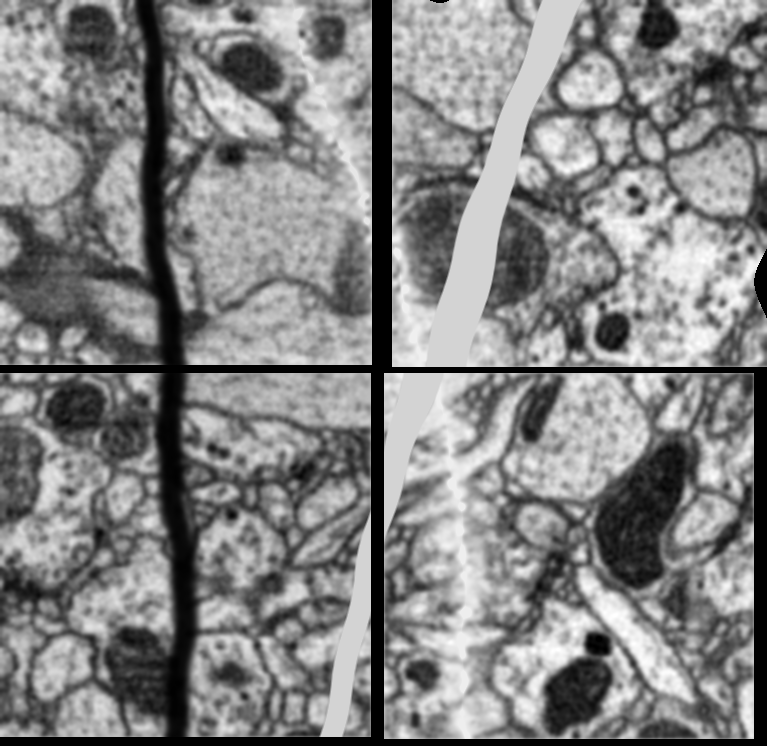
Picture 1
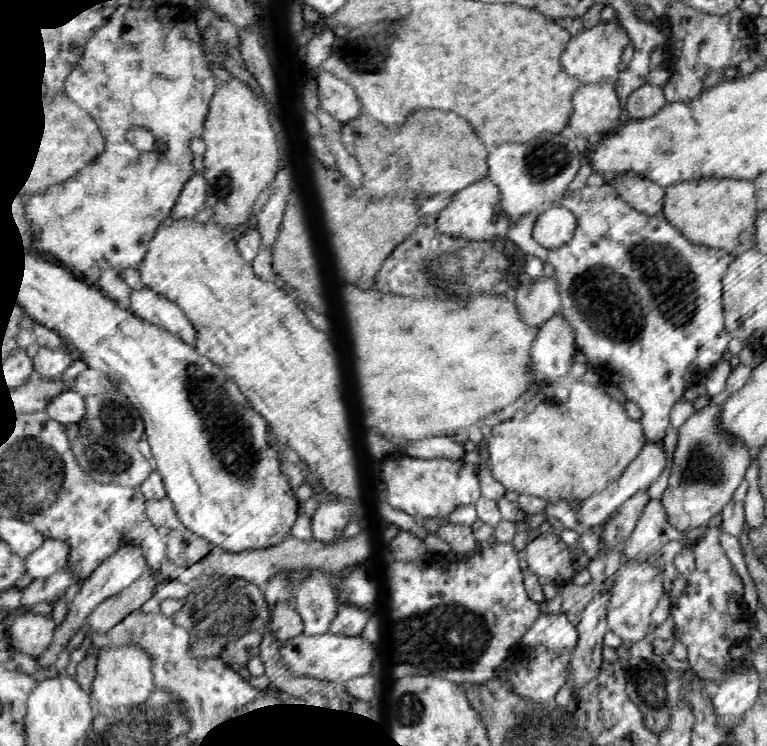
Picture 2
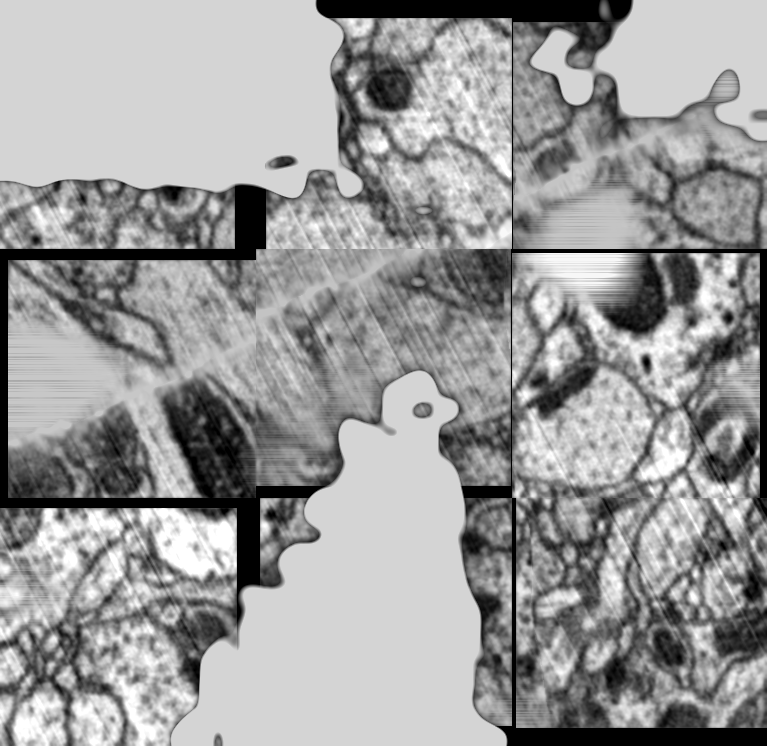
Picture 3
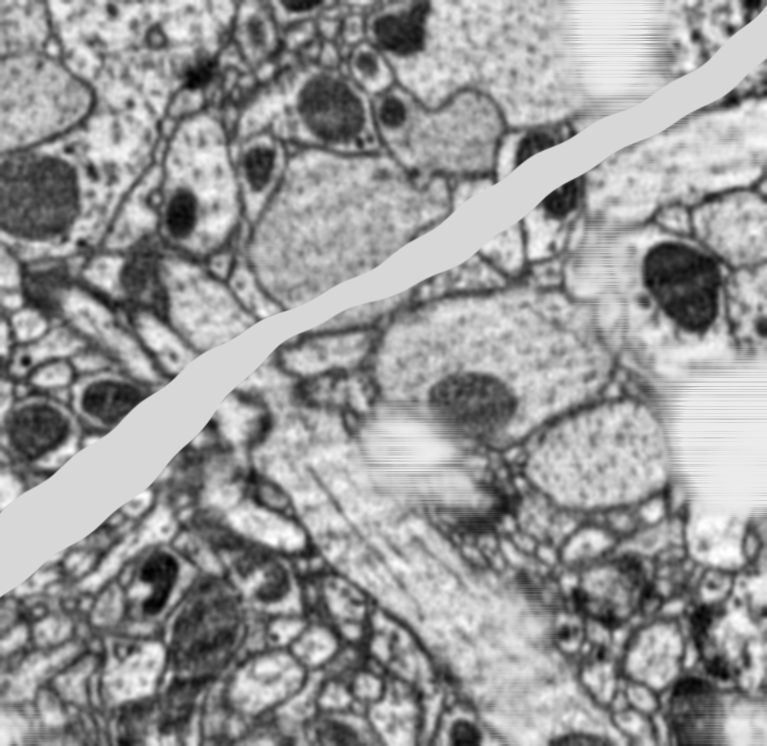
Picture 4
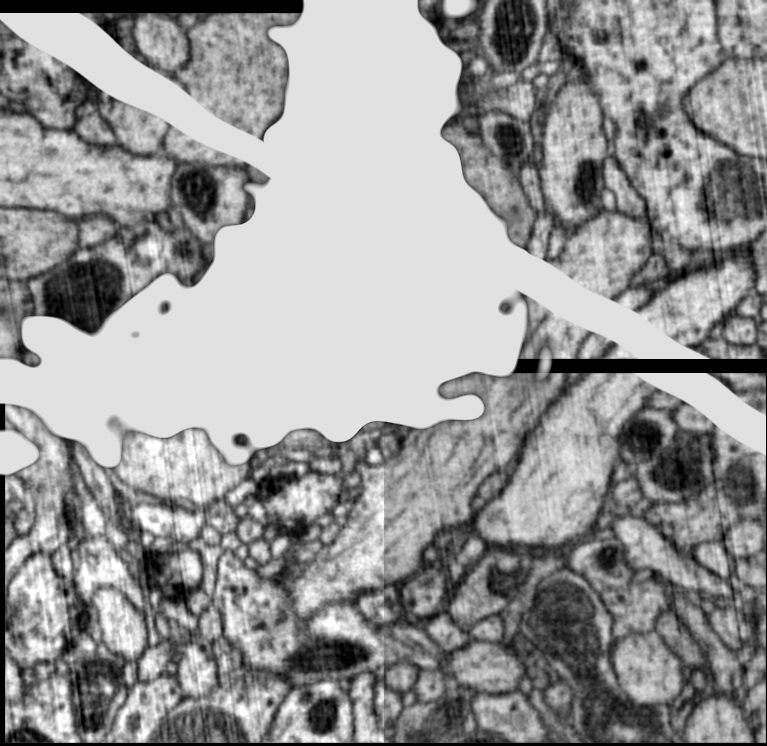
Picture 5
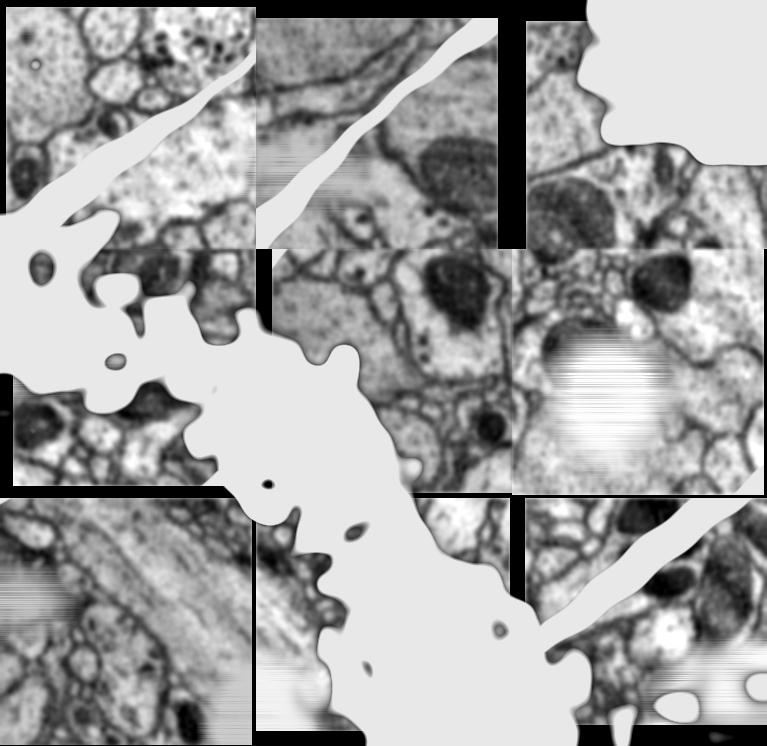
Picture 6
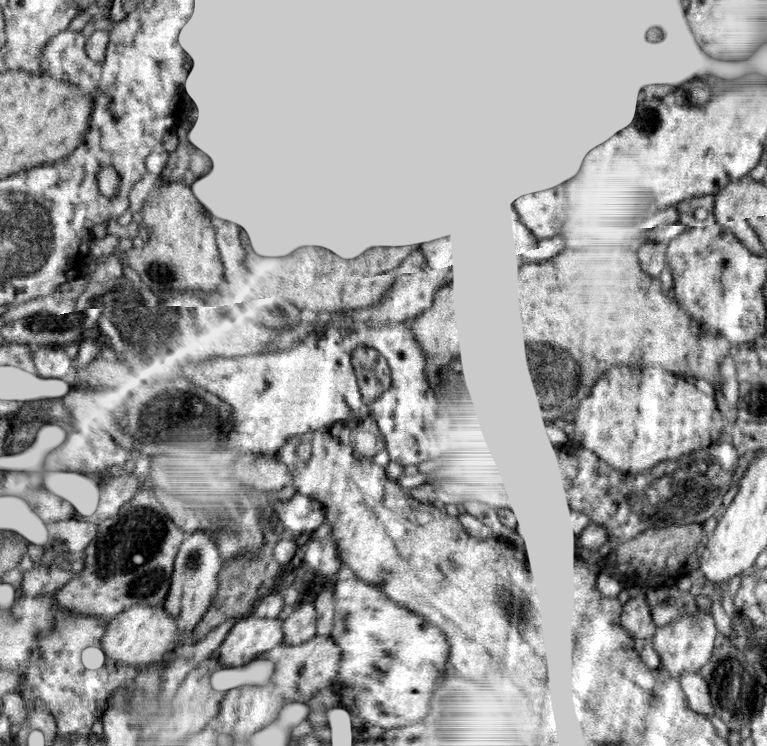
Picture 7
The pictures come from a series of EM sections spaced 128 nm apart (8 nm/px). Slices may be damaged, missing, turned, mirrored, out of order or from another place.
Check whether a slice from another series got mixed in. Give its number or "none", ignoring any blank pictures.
none

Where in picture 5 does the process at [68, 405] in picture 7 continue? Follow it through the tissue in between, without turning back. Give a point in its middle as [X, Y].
[687, 417]

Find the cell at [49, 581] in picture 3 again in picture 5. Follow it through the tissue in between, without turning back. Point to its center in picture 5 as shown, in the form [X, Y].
[745, 457]

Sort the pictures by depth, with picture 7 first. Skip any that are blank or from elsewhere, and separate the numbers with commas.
7, 6, 4, 5, 2, 3, 1

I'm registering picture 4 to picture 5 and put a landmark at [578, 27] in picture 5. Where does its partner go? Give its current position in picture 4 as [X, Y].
[188, 33]

